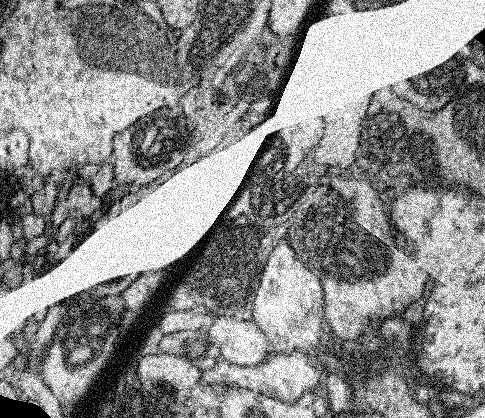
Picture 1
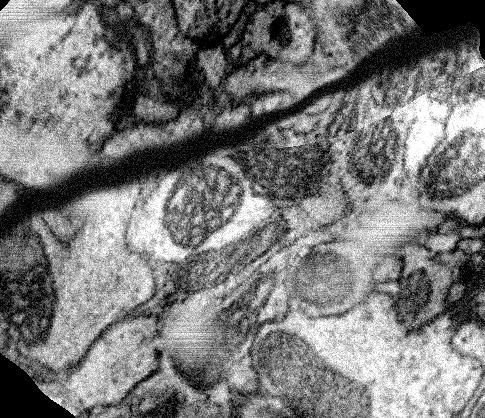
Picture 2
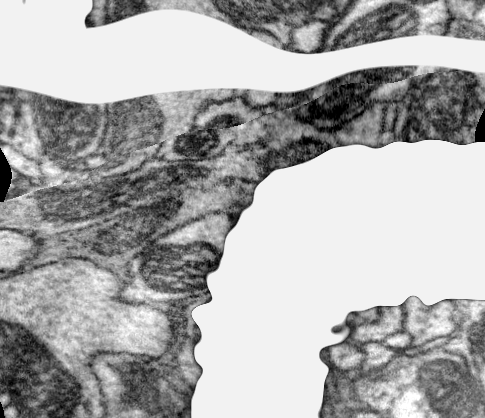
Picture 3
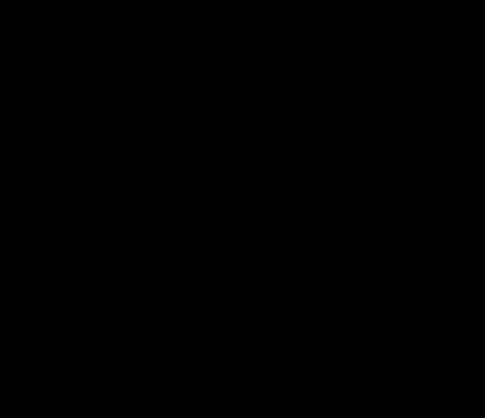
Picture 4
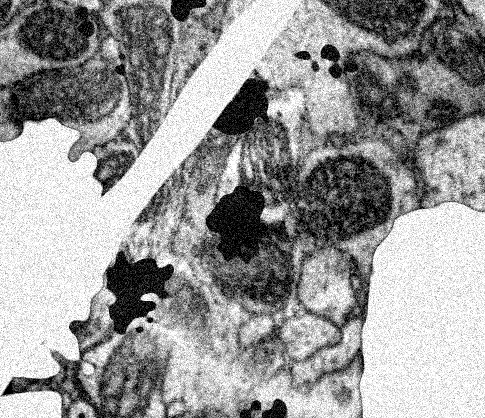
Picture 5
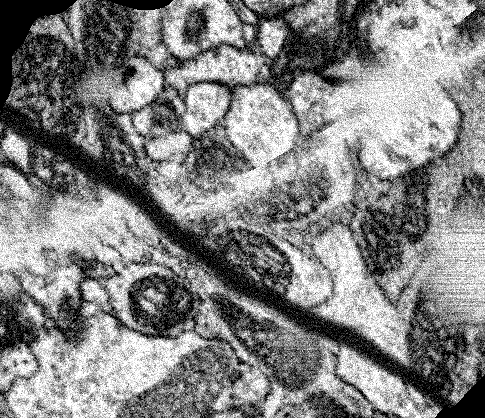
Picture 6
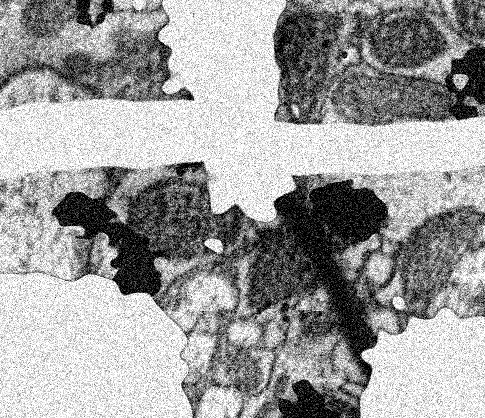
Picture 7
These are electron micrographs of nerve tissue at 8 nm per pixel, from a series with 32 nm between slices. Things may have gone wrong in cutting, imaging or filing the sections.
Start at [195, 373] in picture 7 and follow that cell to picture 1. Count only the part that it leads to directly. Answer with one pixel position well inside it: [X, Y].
[242, 343]

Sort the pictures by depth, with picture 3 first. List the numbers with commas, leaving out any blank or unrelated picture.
3, 7, 5, 2, 6, 1

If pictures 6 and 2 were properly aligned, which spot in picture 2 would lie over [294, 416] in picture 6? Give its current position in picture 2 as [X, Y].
[204, 413]

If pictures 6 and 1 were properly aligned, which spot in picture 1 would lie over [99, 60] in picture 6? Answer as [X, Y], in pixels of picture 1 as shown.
[145, 412]

